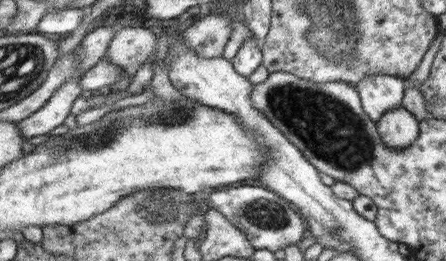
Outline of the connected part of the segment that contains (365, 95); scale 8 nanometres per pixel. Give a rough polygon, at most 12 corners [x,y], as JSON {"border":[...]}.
{"border":[[369,75],[355,83],[362,108],[376,123],[400,106],[403,78]]}

